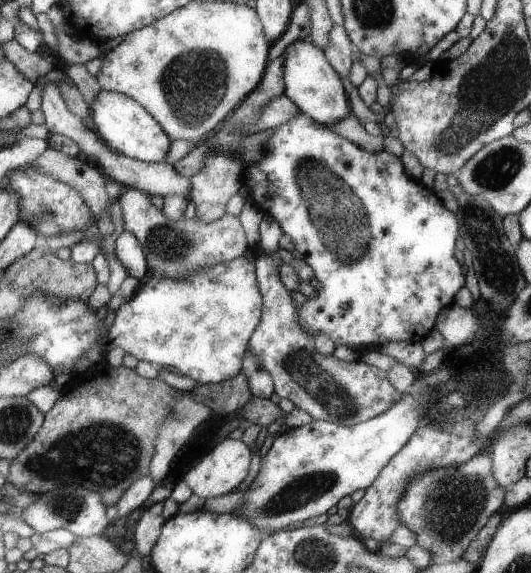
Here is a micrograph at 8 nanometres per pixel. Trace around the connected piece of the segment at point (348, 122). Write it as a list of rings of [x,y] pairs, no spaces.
[[[349,115],[336,123],[320,125],[336,132],[339,136],[348,138],[358,144],[358,147],[365,148],[369,152],[379,152],[383,149],[384,136],[382,134],[378,136],[371,135],[366,132],[363,123],[355,115]]]

